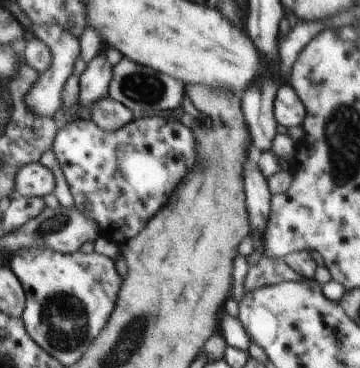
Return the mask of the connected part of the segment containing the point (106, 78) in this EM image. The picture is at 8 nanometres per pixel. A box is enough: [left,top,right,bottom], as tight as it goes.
[78,54,112,107]

